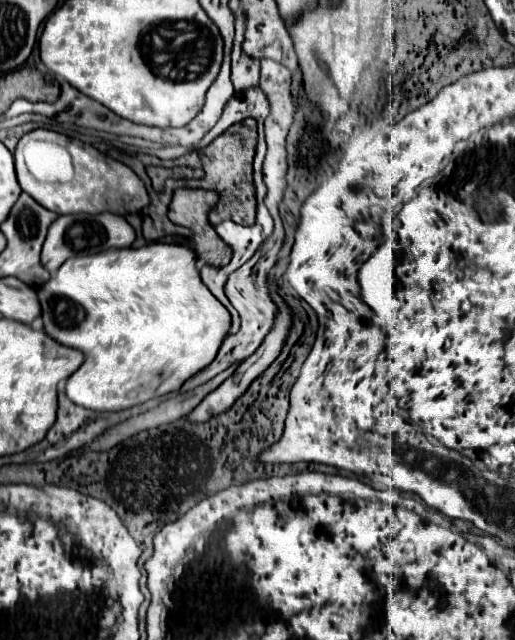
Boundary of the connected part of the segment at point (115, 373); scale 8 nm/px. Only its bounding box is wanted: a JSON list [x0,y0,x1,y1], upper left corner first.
[39,244,231,412]

